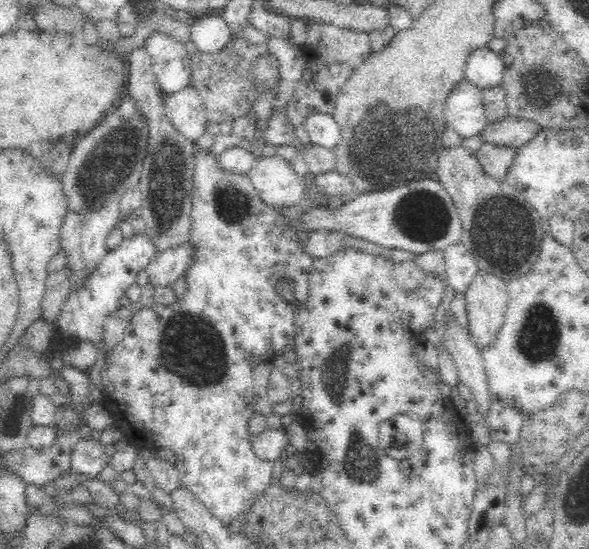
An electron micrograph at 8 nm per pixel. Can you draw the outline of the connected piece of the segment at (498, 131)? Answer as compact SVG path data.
M506 114L500 122L489 123L482 131L483 139L494 144L518 146L528 144L540 131L544 130L541 121L526 116Z

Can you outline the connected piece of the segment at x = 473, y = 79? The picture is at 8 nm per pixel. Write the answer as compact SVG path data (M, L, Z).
M484 47L472 52L465 66L465 78L482 90L502 87L504 71L501 55Z

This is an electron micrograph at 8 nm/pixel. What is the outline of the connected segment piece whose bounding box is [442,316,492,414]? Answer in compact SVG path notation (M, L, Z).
M451 316L449 318L445 332L442 332L445 345L456 362L460 382L471 390L472 398L477 401L480 413L484 414L489 410L492 394L487 384L481 352L471 344L468 335L452 322Z

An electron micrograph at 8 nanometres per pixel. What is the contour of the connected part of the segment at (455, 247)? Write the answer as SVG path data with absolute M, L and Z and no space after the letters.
M460 242L446 247L444 255L444 276L456 292L464 293L478 266L473 254Z

